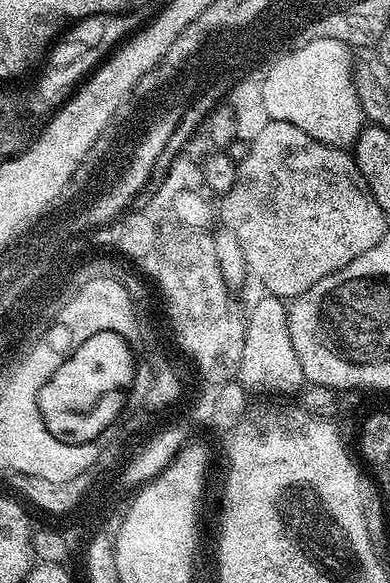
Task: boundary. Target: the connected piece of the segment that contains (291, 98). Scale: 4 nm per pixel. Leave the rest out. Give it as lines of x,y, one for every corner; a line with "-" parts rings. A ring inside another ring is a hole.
333,38
306,40
299,54
285,57
263,81
263,101
271,101
270,121
282,121
299,127
316,141
334,147
349,147
366,124
354,81
354,62
349,62
350,46

